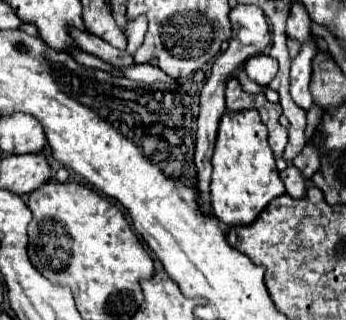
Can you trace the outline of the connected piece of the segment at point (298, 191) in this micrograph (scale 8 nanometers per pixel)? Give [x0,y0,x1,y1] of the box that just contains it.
[281,166,307,198]

